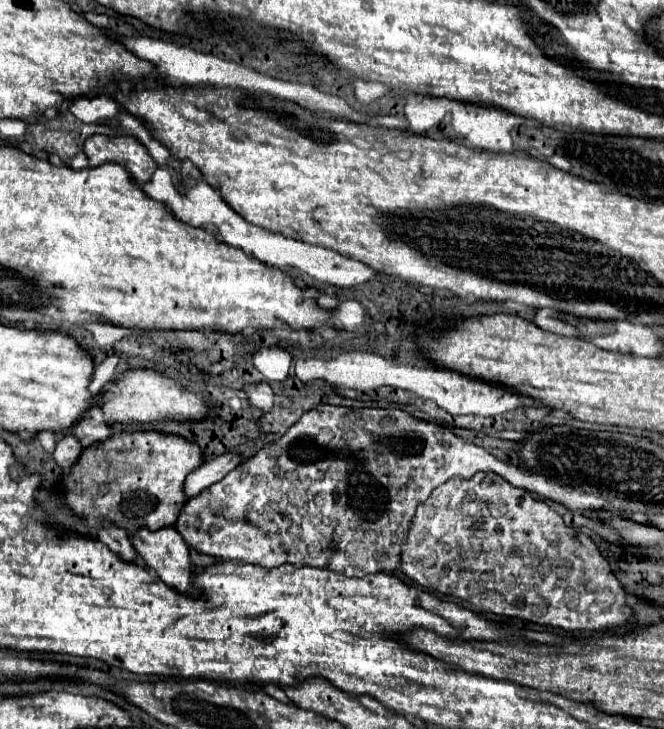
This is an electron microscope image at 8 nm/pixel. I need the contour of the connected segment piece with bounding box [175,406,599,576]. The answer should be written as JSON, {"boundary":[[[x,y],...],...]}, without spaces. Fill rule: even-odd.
{"boundary":[[[319,406],[305,412],[281,440],[265,444],[253,458],[237,466],[237,470],[227,474],[221,482],[207,488],[201,496],[189,500],[181,508],[175,528],[189,546],[201,554],[221,560],[259,564],[265,568],[293,562],[293,566],[319,566],[333,572],[343,570],[355,576],[395,572],[399,568],[399,548],[405,542],[403,534],[407,530],[409,518],[415,514],[417,504],[429,498],[431,490],[445,480],[453,476],[471,478],[477,472],[495,472],[513,486],[537,492],[539,496],[563,504],[569,510],[581,512],[589,518],[599,510],[597,494],[555,484],[541,474],[533,474],[521,466],[497,460],[487,450],[457,438],[447,426],[421,420],[397,408],[351,410],[341,406]],[[365,538],[369,538],[369,548],[359,548]],[[319,550],[325,552],[325,564],[315,562],[319,558]]]}

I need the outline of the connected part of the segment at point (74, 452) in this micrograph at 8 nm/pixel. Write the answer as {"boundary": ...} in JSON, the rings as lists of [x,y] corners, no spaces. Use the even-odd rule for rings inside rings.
{"boundary":[[[63,436],[63,438],[57,442],[53,456],[55,456],[57,464],[67,472],[67,470],[71,470],[71,466],[79,460],[81,452],[83,452],[83,446],[81,446],[81,442],[79,442],[75,436]]]}

